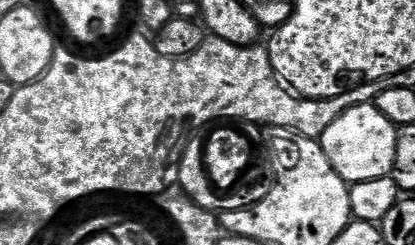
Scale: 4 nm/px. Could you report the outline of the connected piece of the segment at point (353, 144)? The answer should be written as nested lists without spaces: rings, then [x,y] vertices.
[[[374,103],[358,104],[345,110],[345,114],[337,118],[337,122],[330,124],[321,143],[325,158],[329,158],[333,170],[337,170],[339,177],[348,186],[370,182],[391,175],[393,154],[397,154],[397,125],[385,118],[385,114],[381,114]]]

